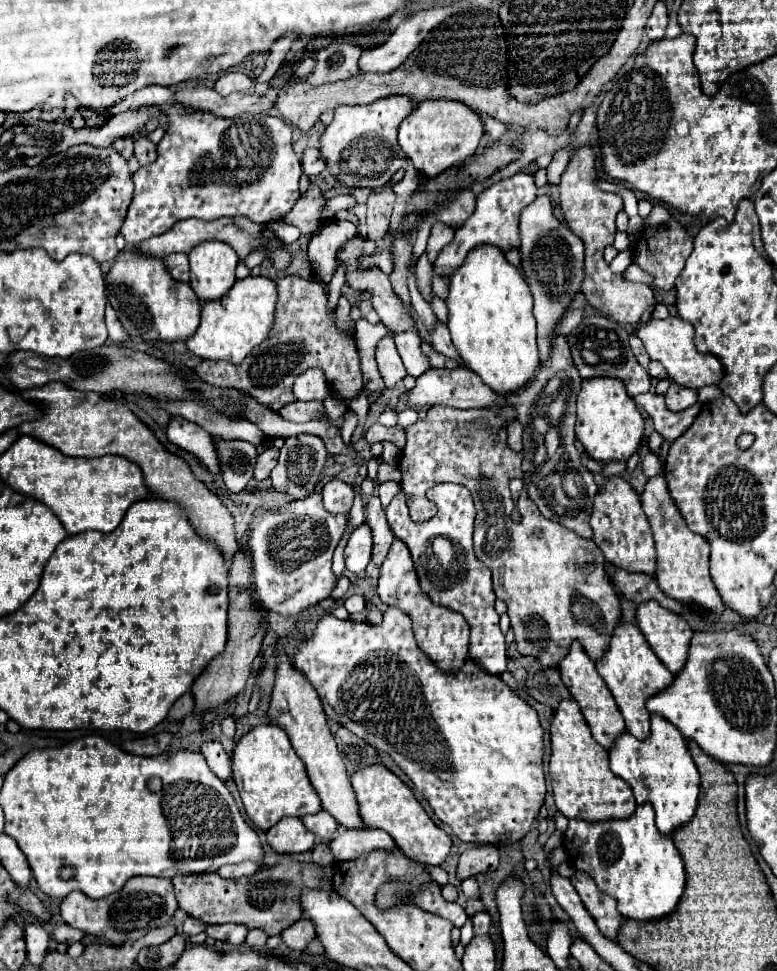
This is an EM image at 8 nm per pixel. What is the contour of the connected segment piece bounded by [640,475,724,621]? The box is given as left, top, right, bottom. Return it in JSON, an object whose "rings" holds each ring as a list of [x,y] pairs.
{"rings":[[[662,475],[648,479],[640,499],[642,499],[644,513],[652,525],[652,533],[656,541],[656,551],[658,551],[656,581],[660,589],[676,601],[704,607],[706,611],[712,613],[706,617],[706,621],[716,621],[718,615],[724,611],[724,601],[722,597],[718,597],[718,589],[714,589],[714,583],[708,573],[708,555],[710,555],[708,541],[702,535],[696,535],[688,529],[686,521],[682,519],[676,503],[668,493],[668,485]]]}

